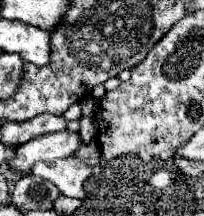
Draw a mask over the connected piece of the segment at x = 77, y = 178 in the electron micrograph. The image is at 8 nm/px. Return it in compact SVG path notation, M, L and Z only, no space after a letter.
M79 156L59 158L55 162L39 162L31 168L31 172L53 182L61 190L61 194L69 198L83 200L87 196L83 184L91 176L91 166Z

